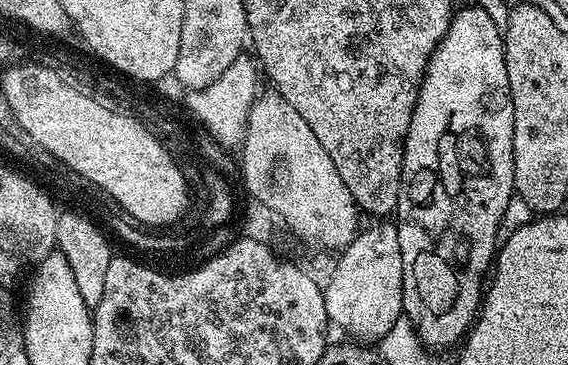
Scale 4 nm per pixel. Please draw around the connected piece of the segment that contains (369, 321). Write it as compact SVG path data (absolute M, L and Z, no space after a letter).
M374 222L371 228L363 227L347 248L341 249L338 261L330 272L330 281L325 281L326 319L331 325L343 328L347 337L358 342L377 341L400 319L402 310L402 259L400 258L400 238L398 226L394 222Z

